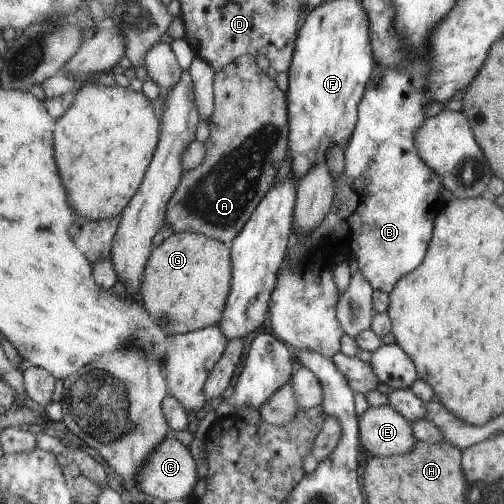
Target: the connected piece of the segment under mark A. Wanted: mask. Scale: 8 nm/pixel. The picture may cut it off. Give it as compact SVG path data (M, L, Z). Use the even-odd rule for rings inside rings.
M241 55L222 69L214 71L212 95L213 110L207 120L209 134L202 143L205 149L203 162L180 176L179 186L168 200L165 222L175 233L199 233L227 243L235 238L251 218L252 212L267 194L267 188L273 184L273 176L277 174L285 152L288 152L288 114L285 114L288 112L288 104L285 104L286 94L255 64L251 55Z

